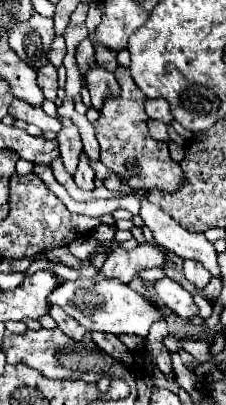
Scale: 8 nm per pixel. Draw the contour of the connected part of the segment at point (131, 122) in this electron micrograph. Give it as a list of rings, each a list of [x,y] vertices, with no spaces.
[[[119,65],[115,69],[117,83],[121,87],[119,97],[107,97],[101,109],[99,119],[93,123],[95,137],[101,145],[101,157],[109,163],[147,163],[147,189],[161,189],[161,191],[179,191],[185,183],[185,173],[177,161],[171,159],[167,151],[167,143],[155,141],[147,131],[147,113],[143,109],[145,95],[141,95],[139,87],[133,83],[129,69]]]

